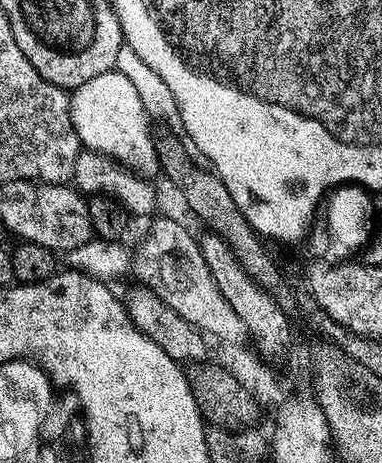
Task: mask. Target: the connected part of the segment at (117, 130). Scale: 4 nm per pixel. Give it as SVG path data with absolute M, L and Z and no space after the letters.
M120 71L101 74L75 88L70 98L70 116L85 150L107 155L143 177L159 174L158 154L154 148L156 139L150 129L152 119L134 84Z

